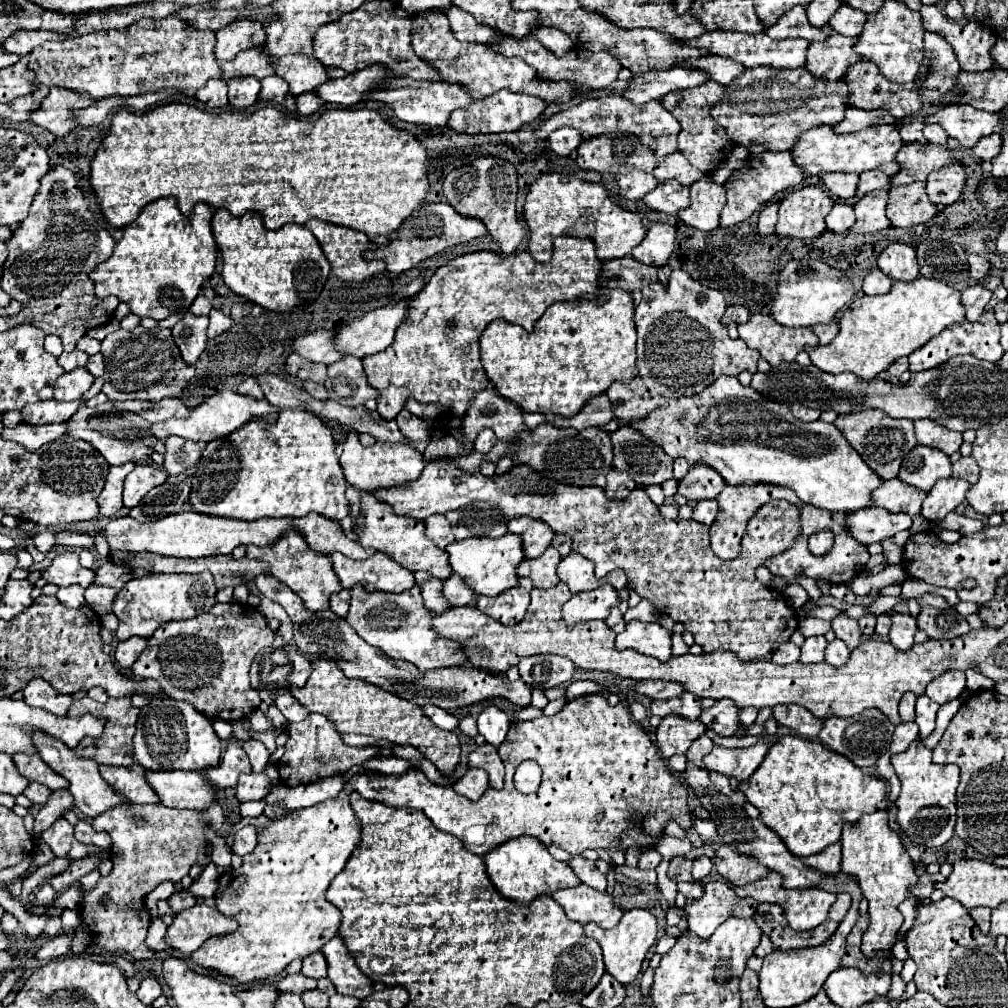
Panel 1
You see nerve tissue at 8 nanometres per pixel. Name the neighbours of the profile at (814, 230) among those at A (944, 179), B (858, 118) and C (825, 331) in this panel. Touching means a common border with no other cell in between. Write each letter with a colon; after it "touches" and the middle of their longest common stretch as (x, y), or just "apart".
A: apart
B: apart
C: apart

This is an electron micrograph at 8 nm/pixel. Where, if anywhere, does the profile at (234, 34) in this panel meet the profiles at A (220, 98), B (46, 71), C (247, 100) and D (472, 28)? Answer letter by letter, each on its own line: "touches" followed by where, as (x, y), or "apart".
A: apart
B: touches (213, 47)
C: apart
D: apart

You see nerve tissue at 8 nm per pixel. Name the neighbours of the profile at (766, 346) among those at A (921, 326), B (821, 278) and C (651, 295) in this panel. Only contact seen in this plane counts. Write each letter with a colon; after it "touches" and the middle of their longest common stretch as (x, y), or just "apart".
A: touches (811, 346)
B: touches (785, 325)
C: touches (749, 346)

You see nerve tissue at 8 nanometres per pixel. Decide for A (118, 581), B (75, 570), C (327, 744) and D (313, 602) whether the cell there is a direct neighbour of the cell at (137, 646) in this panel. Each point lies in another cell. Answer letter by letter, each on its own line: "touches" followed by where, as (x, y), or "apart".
A: apart
B: apart
C: apart
D: apart

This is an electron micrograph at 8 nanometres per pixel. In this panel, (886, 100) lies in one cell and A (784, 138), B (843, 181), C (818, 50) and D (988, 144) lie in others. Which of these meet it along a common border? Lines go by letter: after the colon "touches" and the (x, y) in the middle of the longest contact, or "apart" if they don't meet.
A: touches (847, 93)
B: apart
C: touches (850, 66)
D: apart

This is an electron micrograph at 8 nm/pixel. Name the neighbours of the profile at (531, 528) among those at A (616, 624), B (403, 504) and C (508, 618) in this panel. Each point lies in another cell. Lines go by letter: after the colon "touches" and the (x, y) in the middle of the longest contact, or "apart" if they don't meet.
A: apart
B: touches (536, 519)
C: apart

